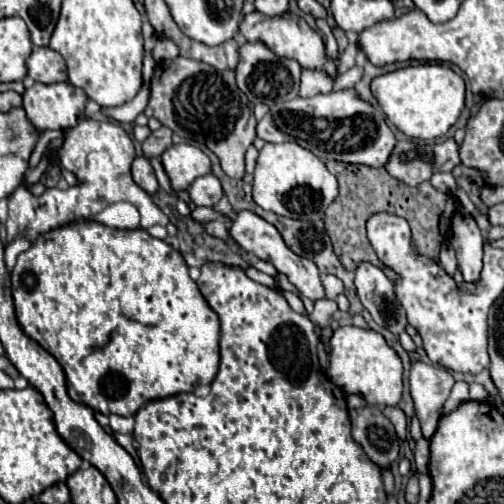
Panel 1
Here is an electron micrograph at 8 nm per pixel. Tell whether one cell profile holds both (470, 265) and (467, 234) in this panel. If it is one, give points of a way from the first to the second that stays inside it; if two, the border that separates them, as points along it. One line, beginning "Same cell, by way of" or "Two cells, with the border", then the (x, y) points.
Same cell, by way of (468, 250)

